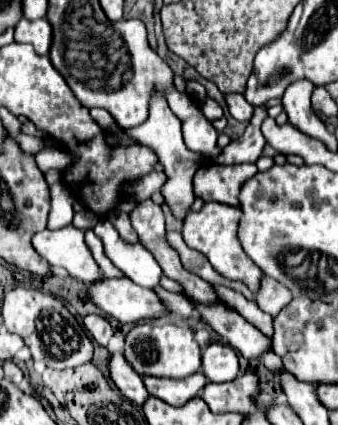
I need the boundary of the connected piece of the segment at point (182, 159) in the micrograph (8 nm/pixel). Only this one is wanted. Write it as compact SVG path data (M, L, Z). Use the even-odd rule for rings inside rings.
M154 91L152 93L152 103L150 103L150 115L148 119L134 129L124 131L130 139L136 139L140 143L146 143L148 147L152 147L158 155L158 161L164 165L164 173L168 175L166 185L162 187L162 195L166 199L166 205L172 209L174 217L184 219L190 205L194 203L194 193L192 193L192 177L196 173L196 169L200 167L202 159L198 159L196 153L188 151L184 141L182 141L182 133L180 133L180 121L176 119L176 115L170 111L166 97L162 91Z

